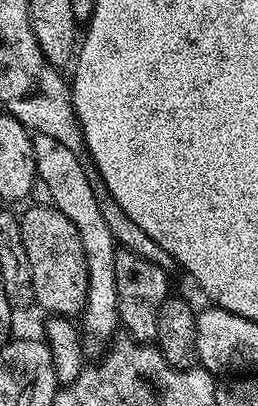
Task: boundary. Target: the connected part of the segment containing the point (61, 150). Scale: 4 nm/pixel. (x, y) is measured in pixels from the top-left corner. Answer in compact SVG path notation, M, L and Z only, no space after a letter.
M45 134L33 137L33 150L38 178L47 183L53 208L67 215L71 223L75 223L75 231L79 231L79 243L83 243L83 255L87 255L87 299L79 314L83 345L89 351L104 350L114 338L113 332L119 329L115 291L115 255L119 246L107 228L107 222L103 220L99 203L95 203L95 194L91 192L91 183L87 183L78 154L72 153L63 143Z

